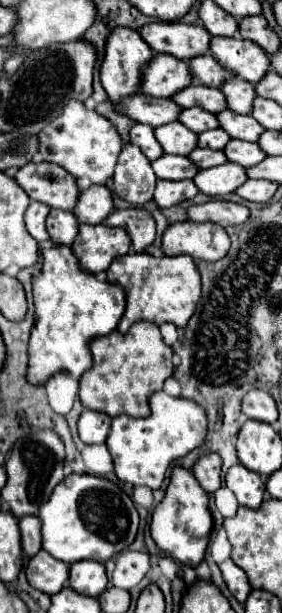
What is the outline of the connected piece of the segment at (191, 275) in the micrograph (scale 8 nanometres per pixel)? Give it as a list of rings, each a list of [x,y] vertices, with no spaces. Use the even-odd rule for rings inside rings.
[[[127,253],[115,259],[107,269],[107,281],[113,285],[121,285],[127,295],[127,307],[117,327],[119,333],[127,333],[127,329],[135,321],[151,321],[155,325],[173,323],[177,327],[185,327],[201,293],[201,277],[191,257],[153,257],[147,253]]]

